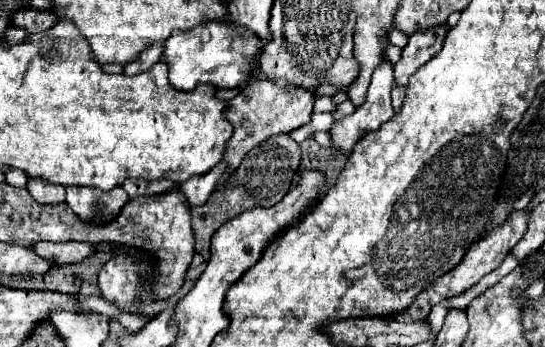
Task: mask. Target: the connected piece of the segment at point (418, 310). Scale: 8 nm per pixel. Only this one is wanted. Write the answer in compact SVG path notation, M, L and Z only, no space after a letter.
M527 210L513 212L513 214L509 216L509 220L507 220L501 228L489 232L487 238L483 238L481 242L475 242L475 244L465 252L465 258L463 258L449 274L443 274L441 278L437 278L435 282L431 282L431 284L417 296L417 302L413 302L413 306L409 306L409 310L403 310L401 314L393 314L393 316L399 318L399 320L421 320L421 318L427 318L429 312L431 312L431 308L433 308L435 304L439 304L439 302L445 300L445 298L459 296L459 294L463 294L465 290L469 290L471 286L475 286L485 274L489 274L491 270L499 268L499 264L501 264L501 260L505 258L505 254L507 254L507 252L521 240L521 236L525 234L525 230L527 230L527 220L529 220L529 212L527 212Z

